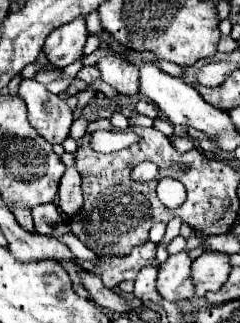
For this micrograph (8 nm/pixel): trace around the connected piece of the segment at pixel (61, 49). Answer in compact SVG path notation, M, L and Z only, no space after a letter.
M75 17L73 21L57 27L45 39L45 55L55 67L67 67L69 63L83 57L83 47L87 41L87 23L85 17Z

